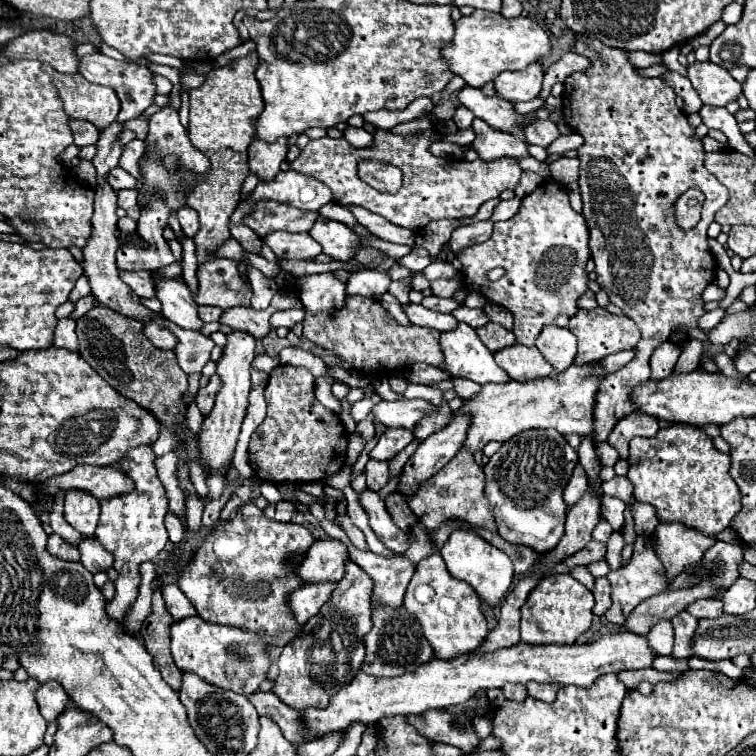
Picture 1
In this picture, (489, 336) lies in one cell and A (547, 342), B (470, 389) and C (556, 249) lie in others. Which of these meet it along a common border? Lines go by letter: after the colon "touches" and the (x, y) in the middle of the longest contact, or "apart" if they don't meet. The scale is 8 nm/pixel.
A: apart
B: apart
C: touches (514, 335)

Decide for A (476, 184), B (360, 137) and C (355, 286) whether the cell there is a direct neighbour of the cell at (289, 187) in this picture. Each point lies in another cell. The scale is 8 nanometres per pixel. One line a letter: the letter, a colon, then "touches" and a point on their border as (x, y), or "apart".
A: touches (316, 179)
B: apart
C: apart

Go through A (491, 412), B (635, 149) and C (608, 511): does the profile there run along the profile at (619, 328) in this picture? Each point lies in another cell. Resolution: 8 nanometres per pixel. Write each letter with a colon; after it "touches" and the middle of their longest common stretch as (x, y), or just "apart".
A: touches (585, 363)
B: touches (636, 327)
C: apart

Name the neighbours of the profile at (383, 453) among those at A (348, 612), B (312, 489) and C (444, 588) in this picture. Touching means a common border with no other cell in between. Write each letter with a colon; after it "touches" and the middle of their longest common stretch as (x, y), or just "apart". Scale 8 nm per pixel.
A: apart
B: apart
C: apart

